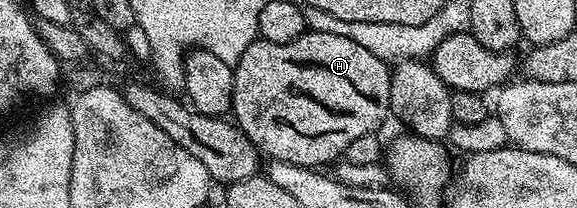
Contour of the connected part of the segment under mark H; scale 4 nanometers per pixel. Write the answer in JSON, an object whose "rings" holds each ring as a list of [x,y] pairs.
{"rings":[[[314,30],[304,31],[302,36],[298,36],[293,42],[288,44],[274,44],[268,40],[259,38],[254,44],[248,46],[245,54],[240,58],[239,63],[234,65],[235,81],[233,82],[233,98],[231,99],[231,112],[234,123],[239,131],[245,133],[250,138],[251,143],[259,149],[260,153],[266,154],[271,160],[284,160],[290,164],[296,164],[302,168],[318,169],[319,164],[327,164],[330,160],[338,161],[346,153],[349,142],[356,138],[361,138],[361,134],[370,132],[378,133],[379,127],[383,124],[383,119],[389,116],[390,106],[390,82],[391,73],[388,63],[377,54],[365,50],[353,38],[342,36],[336,32],[317,32]]]}

